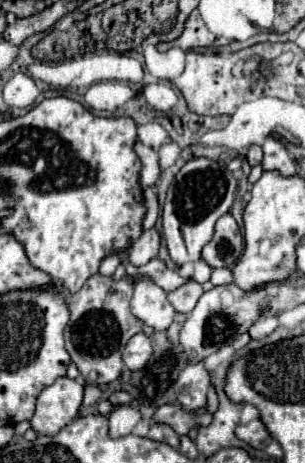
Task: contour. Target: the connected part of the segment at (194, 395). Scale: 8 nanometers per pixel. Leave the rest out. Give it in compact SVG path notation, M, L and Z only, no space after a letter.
M204 361L188 363L178 381L174 383L174 393L178 403L188 411L198 411L206 407L206 393L210 387L210 373L204 367Z

